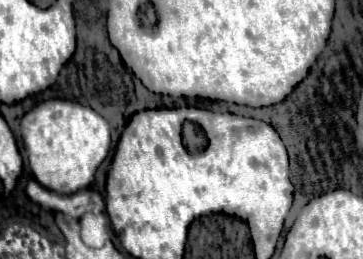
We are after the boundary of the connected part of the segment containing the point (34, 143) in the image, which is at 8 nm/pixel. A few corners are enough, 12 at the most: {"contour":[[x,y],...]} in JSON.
{"contour":[[49,99],[21,119],[35,179],[57,193],[93,181],[109,123]]}

